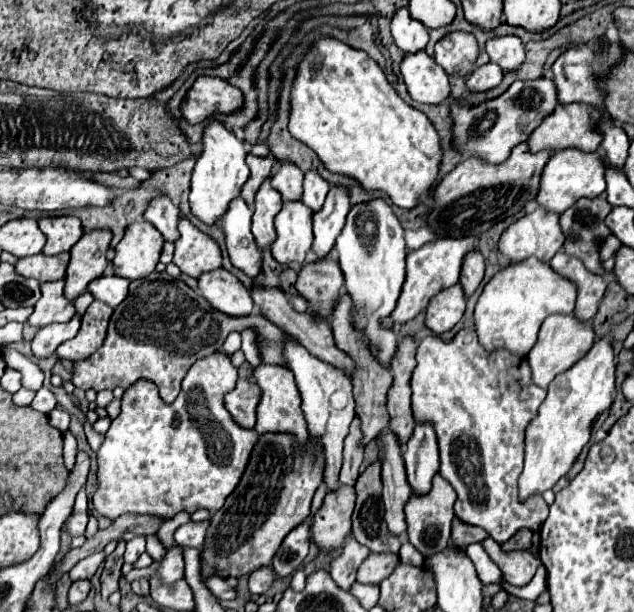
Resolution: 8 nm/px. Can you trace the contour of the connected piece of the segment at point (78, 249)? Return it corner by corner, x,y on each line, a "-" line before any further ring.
92,230
86,232
78,244
70,250
70,264
66,270
66,286
64,294
68,300
76,300
80,294
86,292
86,286
102,276
108,260
106,250
110,246
112,234
108,230

